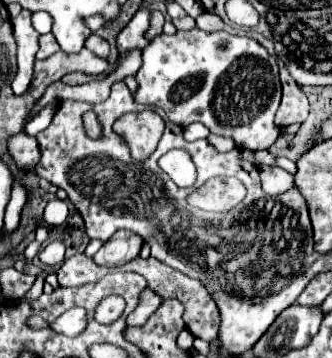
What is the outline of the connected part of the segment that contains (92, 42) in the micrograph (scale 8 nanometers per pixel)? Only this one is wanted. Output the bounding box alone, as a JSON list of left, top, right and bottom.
[85,33,109,59]

